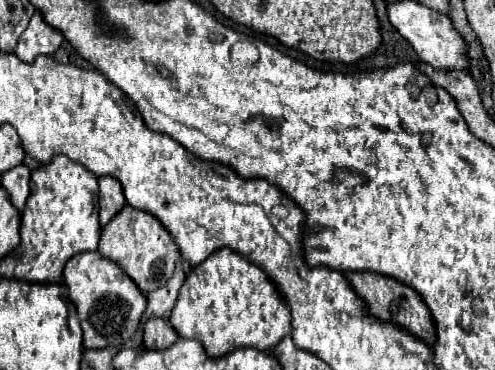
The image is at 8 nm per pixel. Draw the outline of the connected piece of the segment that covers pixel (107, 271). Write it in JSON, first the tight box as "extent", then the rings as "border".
{"extent":[63,252,147,348],"border":[[[81,252],[67,262],[63,270],[63,284],[77,308],[85,348],[121,348],[123,340],[133,336],[147,300],[143,300],[145,294],[139,292],[139,288],[117,264],[103,258],[99,252]]]}

